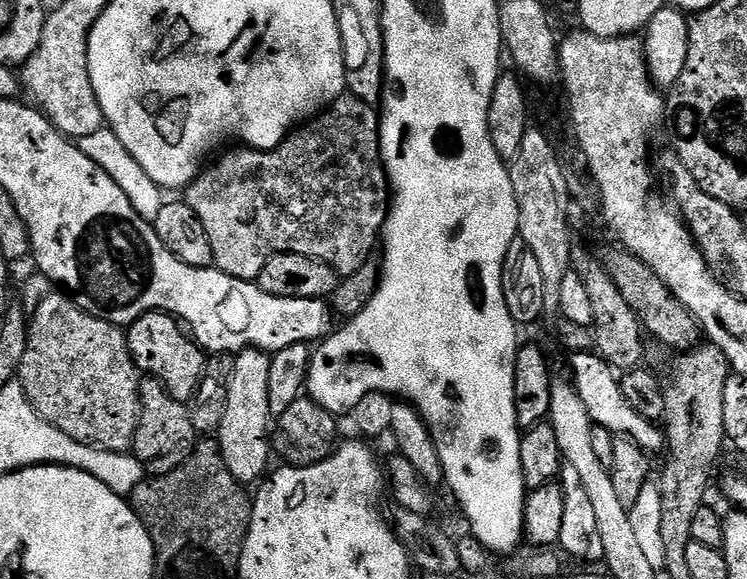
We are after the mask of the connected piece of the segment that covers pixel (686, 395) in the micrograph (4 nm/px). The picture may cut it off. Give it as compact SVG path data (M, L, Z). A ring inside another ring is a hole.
M697 346L687 352L679 353L675 359L672 369L668 372L665 410L662 419L663 427L666 429L668 461L664 464L660 480L658 479L660 498L663 500L660 535L662 537L663 556L668 562L672 562L674 558L682 560L686 554L686 546L692 543L691 520L697 510L705 503L704 496L712 467L715 466L720 451L726 448L724 423L722 422L722 390L730 378L728 359L718 349L711 346Z

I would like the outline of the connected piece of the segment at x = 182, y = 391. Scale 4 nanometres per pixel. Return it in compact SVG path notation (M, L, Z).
M163 311L145 312L139 316L133 324L127 325L128 352L132 355L131 363L148 372L149 377L155 378L176 398L184 398L184 395L195 393L201 383L200 375L204 372L205 353L199 347L195 348L186 337L180 333L181 325L175 315L169 316Z

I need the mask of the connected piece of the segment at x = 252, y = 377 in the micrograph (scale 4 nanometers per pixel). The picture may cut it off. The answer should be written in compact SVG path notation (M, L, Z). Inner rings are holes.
M249 346L235 353L233 360L236 361L228 372L228 389L224 392L224 413L220 416L220 428L218 424L218 447L230 475L241 485L255 485L265 475L264 467L270 457L270 356L259 348Z

